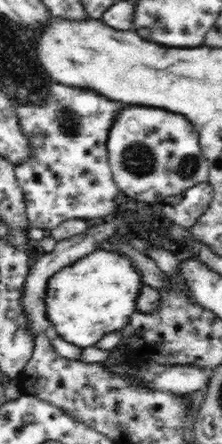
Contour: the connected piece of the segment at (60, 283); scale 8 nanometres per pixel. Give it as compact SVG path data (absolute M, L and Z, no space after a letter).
M101 248L49 279L45 299L47 316L59 337L76 347L91 347L107 333L121 329L121 325L124 328L125 321L129 321L129 313L133 317L133 313L138 312L137 301L144 285L129 256Z

